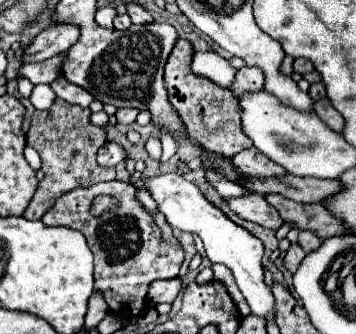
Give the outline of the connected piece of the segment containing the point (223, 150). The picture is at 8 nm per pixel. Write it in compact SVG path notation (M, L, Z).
M188 40L176 42L164 68L164 82L166 82L168 98L174 110L184 120L188 136L192 140L196 140L202 148L208 148L210 152L218 152L222 156L232 158L238 152L250 148L252 142L244 134L240 134L240 112L236 112L236 104L232 104L232 92L220 92L220 88L212 88L208 80L200 80L198 76L192 76L190 72L192 52L194 48Z

